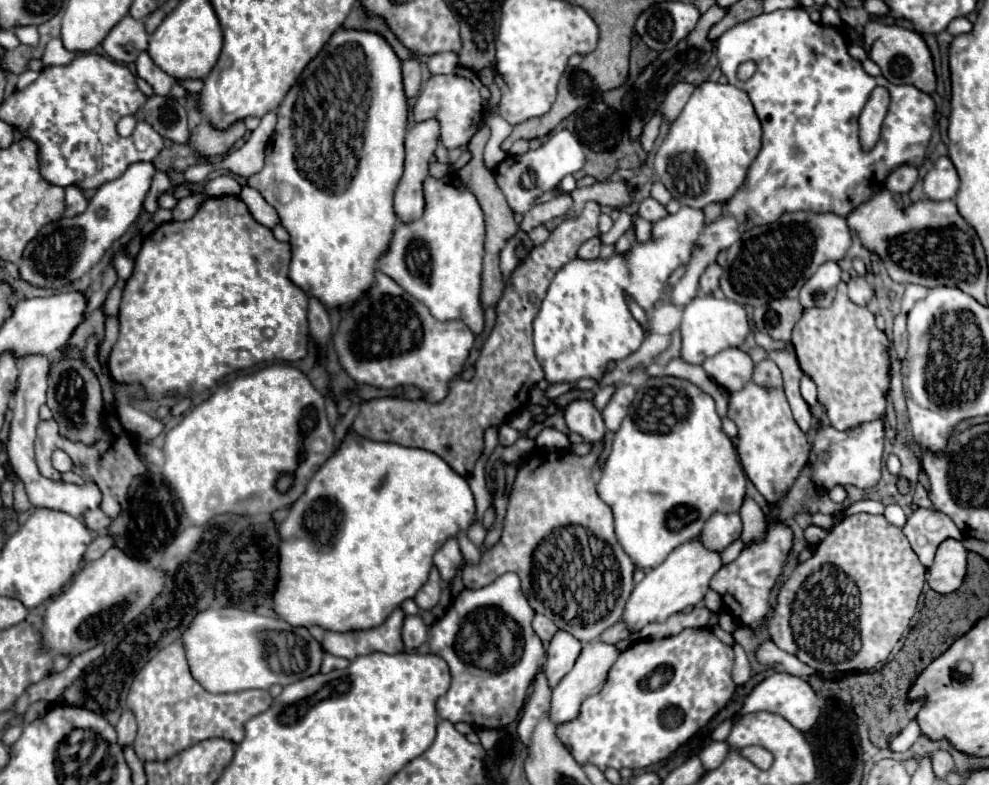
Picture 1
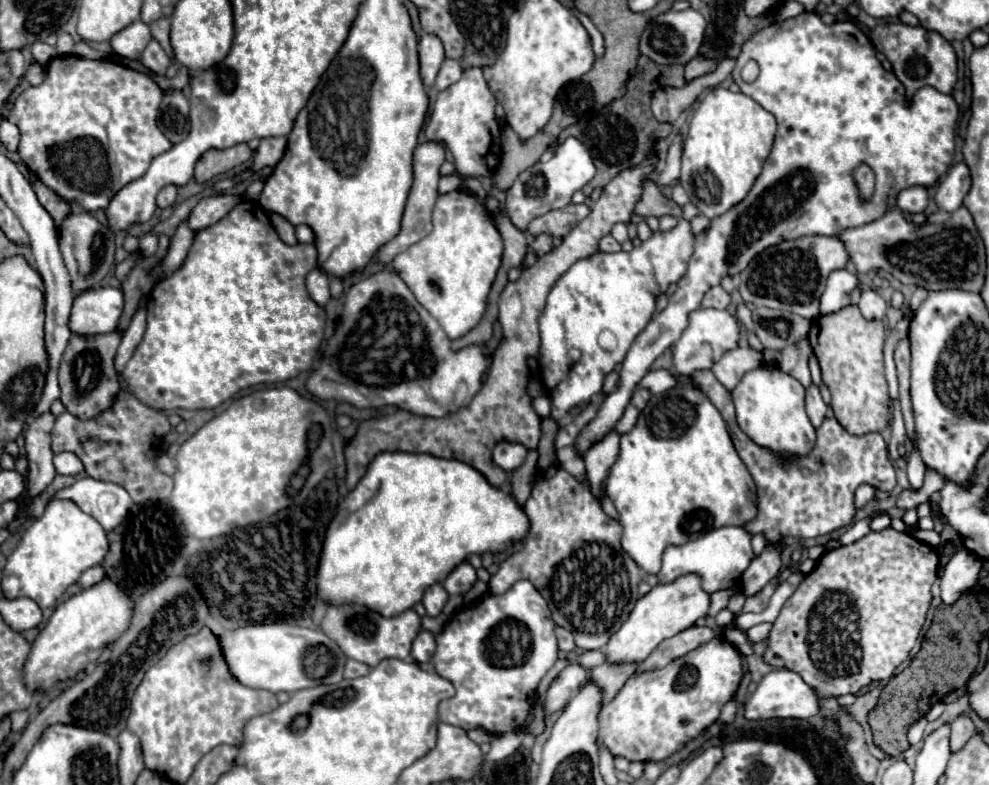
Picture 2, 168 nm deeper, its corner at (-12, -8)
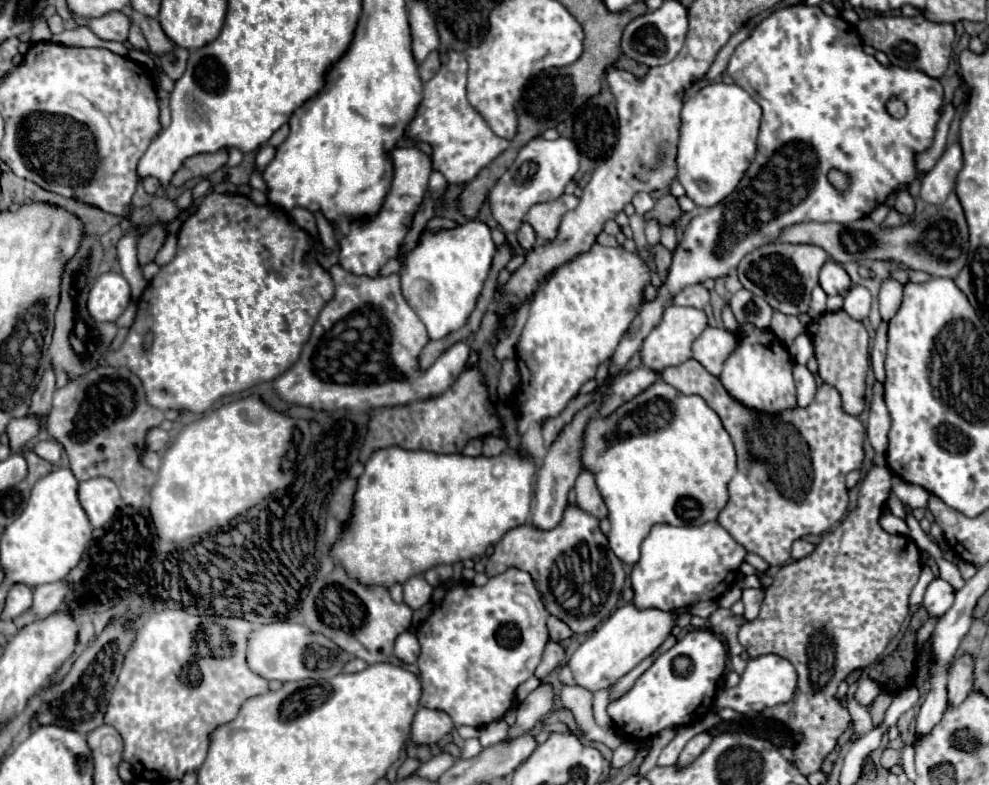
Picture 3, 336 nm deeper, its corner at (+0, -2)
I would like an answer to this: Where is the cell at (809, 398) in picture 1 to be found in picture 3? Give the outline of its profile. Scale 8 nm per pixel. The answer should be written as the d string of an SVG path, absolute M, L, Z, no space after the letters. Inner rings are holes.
M804 333L804 335L800 335L800 337L796 337L796 341L792 343L792 347L788 347L788 353L794 357L794 361L796 361L796 363L806 365L806 363L808 363L808 359L814 355L810 337L808 337L806 333Z

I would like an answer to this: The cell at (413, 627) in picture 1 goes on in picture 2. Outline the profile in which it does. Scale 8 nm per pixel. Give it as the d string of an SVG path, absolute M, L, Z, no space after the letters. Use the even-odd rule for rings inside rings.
M420 631L412 643L412 657L418 663L426 663L434 655L434 649L436 649L434 635L430 631Z

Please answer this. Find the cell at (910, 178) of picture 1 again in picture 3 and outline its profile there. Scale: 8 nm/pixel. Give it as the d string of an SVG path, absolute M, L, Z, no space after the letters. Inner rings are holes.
M906 189L896 193L894 209L896 209L898 213L904 213L904 215L912 215L912 213L914 213L914 199L912 199L912 195L910 195Z

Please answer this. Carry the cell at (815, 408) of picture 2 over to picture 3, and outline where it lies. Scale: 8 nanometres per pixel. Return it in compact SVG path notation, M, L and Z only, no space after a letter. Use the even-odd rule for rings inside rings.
M796 365L794 367L794 381L796 381L796 389L798 389L798 405L808 407L814 401L814 395L818 389L814 375L806 367Z

